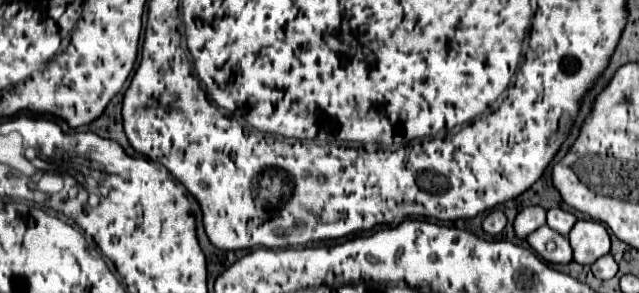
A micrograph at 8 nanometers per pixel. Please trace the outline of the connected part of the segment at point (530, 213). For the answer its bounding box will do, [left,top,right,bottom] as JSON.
[514,206,546,238]

